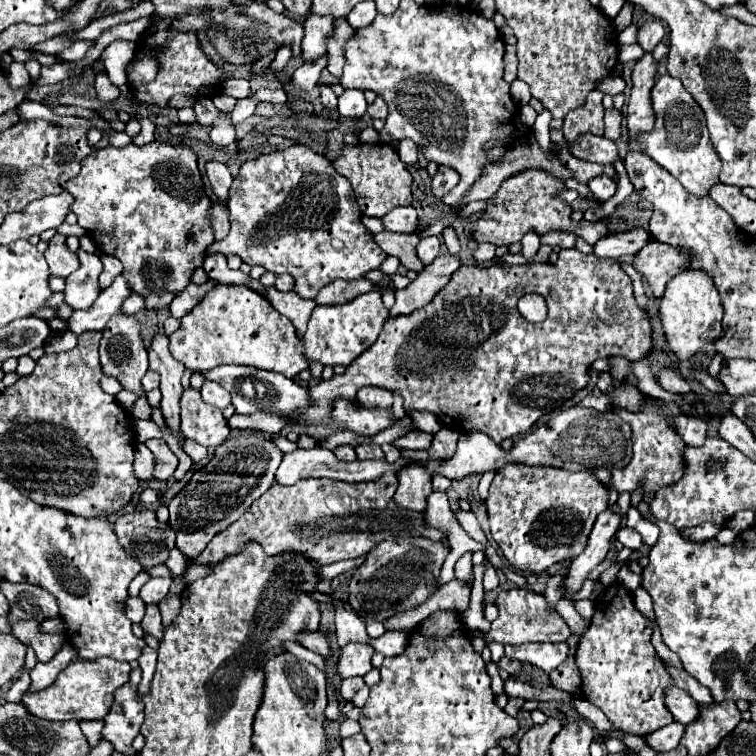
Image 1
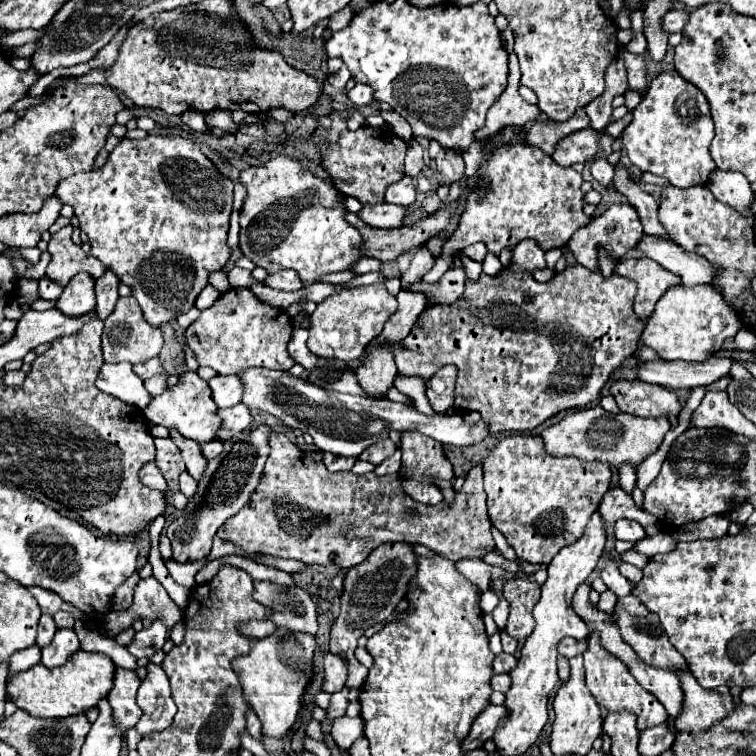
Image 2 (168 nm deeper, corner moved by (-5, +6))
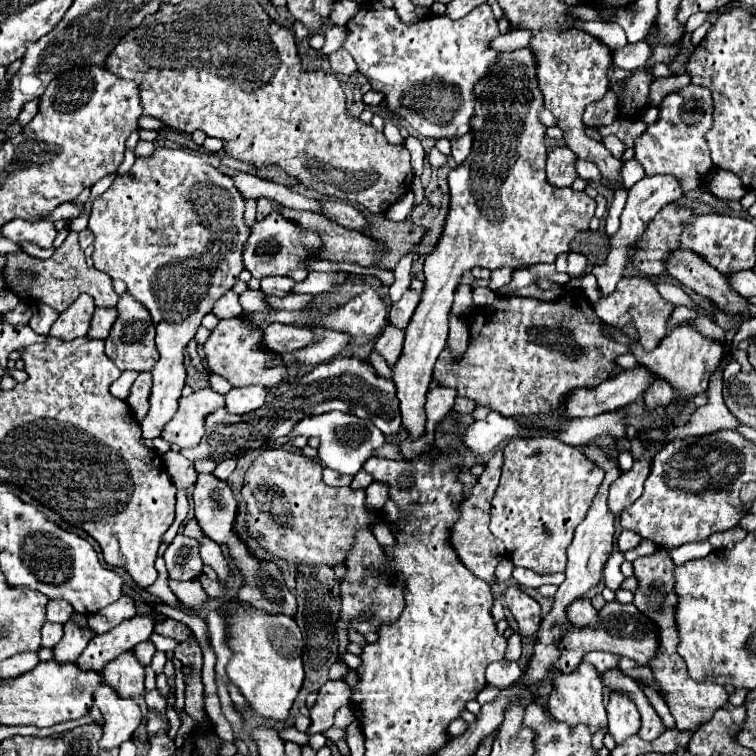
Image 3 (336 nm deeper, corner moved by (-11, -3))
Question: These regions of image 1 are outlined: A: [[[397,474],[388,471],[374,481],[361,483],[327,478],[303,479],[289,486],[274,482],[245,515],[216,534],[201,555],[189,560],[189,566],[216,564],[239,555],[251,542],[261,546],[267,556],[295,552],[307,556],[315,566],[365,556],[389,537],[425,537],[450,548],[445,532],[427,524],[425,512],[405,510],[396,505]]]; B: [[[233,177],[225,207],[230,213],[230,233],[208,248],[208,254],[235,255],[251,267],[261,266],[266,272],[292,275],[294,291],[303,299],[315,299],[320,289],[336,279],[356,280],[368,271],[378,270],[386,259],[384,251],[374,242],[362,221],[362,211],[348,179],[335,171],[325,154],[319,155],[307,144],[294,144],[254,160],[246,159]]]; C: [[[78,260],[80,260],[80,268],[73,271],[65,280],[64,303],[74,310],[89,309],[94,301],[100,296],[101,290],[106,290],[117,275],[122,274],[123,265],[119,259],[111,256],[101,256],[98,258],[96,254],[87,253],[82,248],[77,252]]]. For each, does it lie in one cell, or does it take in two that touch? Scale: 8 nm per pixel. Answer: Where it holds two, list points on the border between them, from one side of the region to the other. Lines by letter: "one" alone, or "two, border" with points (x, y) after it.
A: one
B: one
C: two, border (100, 258), (102, 269), (98, 275), (97, 282), (101, 289)

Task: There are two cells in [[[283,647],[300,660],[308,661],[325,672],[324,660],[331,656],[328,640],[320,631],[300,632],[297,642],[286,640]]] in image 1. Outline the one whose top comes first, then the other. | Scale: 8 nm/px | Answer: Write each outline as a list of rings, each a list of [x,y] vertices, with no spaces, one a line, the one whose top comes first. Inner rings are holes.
[[[320,631],[300,632],[297,638],[297,643],[309,651],[320,654],[323,658],[331,656],[328,640]]]
[[[286,640],[283,642],[283,647],[298,659],[308,661],[308,663],[316,665],[318,669],[321,669],[323,672],[325,672],[325,658],[321,657],[320,654],[309,651],[305,647],[302,647],[302,645],[299,645],[297,642],[291,642],[291,640]]]

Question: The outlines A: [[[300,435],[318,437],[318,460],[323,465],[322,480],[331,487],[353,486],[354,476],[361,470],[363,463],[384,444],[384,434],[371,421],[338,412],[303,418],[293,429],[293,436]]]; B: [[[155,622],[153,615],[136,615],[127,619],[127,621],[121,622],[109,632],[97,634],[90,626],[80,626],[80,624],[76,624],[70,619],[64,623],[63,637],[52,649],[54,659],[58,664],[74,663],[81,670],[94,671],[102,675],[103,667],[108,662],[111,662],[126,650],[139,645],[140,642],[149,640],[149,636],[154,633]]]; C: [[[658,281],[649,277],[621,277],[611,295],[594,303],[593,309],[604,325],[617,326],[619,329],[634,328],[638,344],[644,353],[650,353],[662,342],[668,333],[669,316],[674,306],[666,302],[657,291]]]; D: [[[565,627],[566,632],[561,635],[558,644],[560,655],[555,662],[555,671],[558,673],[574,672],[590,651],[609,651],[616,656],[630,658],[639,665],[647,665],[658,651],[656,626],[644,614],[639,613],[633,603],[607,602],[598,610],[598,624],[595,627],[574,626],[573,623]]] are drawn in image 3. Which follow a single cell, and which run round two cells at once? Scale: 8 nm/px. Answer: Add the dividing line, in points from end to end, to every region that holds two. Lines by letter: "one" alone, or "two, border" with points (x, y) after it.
A: two, border (323, 466), (338, 472), (353, 477)
B: two, border (94, 633), (84, 648), (74, 662)
C: one
D: one

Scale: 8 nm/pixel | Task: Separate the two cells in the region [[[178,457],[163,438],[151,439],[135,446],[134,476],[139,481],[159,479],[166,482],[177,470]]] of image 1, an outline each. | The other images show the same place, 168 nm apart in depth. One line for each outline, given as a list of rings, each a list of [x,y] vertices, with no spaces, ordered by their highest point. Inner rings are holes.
[[[163,438],[151,439],[146,442],[146,447],[148,447],[149,451],[152,451],[155,458],[153,467],[155,479],[166,482],[177,470],[178,457],[173,453]]]
[[[137,443],[135,446],[135,459],[134,459],[134,476],[139,481],[152,481],[155,479],[153,474],[153,467],[155,458],[152,451],[149,451],[146,444]]]

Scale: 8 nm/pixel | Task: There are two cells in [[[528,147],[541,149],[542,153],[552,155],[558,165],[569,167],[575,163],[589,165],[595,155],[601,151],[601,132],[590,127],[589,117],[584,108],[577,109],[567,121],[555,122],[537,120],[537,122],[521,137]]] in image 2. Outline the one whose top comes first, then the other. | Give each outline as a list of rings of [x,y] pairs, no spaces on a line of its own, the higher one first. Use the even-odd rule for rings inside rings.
[[[584,108],[577,109],[575,114],[569,117],[567,121],[555,122],[546,120],[537,120],[537,122],[522,136],[522,142],[528,147],[541,149],[542,153],[552,155],[555,152],[557,143],[570,133],[580,131],[590,126],[589,117]]]
[[[589,126],[561,139],[552,156],[558,165],[564,167],[575,163],[587,166],[599,151],[601,151],[601,132]]]

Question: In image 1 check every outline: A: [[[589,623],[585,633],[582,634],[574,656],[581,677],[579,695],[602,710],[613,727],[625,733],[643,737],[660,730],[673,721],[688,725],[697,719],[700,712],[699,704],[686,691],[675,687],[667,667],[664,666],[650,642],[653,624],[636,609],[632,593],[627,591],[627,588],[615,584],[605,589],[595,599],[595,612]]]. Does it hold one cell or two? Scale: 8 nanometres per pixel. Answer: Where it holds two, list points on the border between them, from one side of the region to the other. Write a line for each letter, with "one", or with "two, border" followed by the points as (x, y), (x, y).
A: two, border (673, 685), (671, 684), (664, 691), (663, 703), (674, 720)

